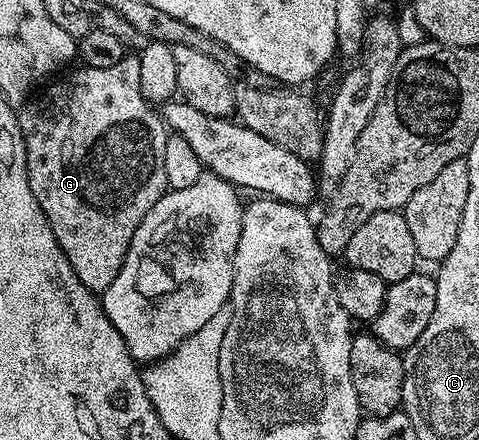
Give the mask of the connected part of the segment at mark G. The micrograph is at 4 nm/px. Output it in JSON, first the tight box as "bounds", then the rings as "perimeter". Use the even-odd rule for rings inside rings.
{"bounds":[17,56,169,292],"perimeter":[[[125,56],[117,64],[112,64],[110,68],[83,66],[78,69],[72,74],[65,75],[60,82],[53,83],[44,94],[36,93],[34,97],[18,107],[17,113],[27,153],[29,188],[33,188],[33,196],[37,196],[37,204],[41,204],[41,212],[45,212],[45,216],[53,228],[53,236],[57,236],[57,244],[61,244],[73,272],[77,272],[77,280],[81,280],[81,284],[85,284],[85,288],[102,292],[109,288],[109,284],[113,284],[113,280],[117,280],[117,272],[121,272],[121,264],[129,252],[133,232],[137,232],[137,228],[141,224],[141,220],[145,220],[149,208],[153,208],[153,204],[157,204],[157,200],[161,200],[161,196],[169,189],[165,180],[165,140],[169,130],[162,117],[156,111],[155,114],[151,111],[154,110],[152,103],[148,102],[141,92],[141,64],[138,57]]]}

